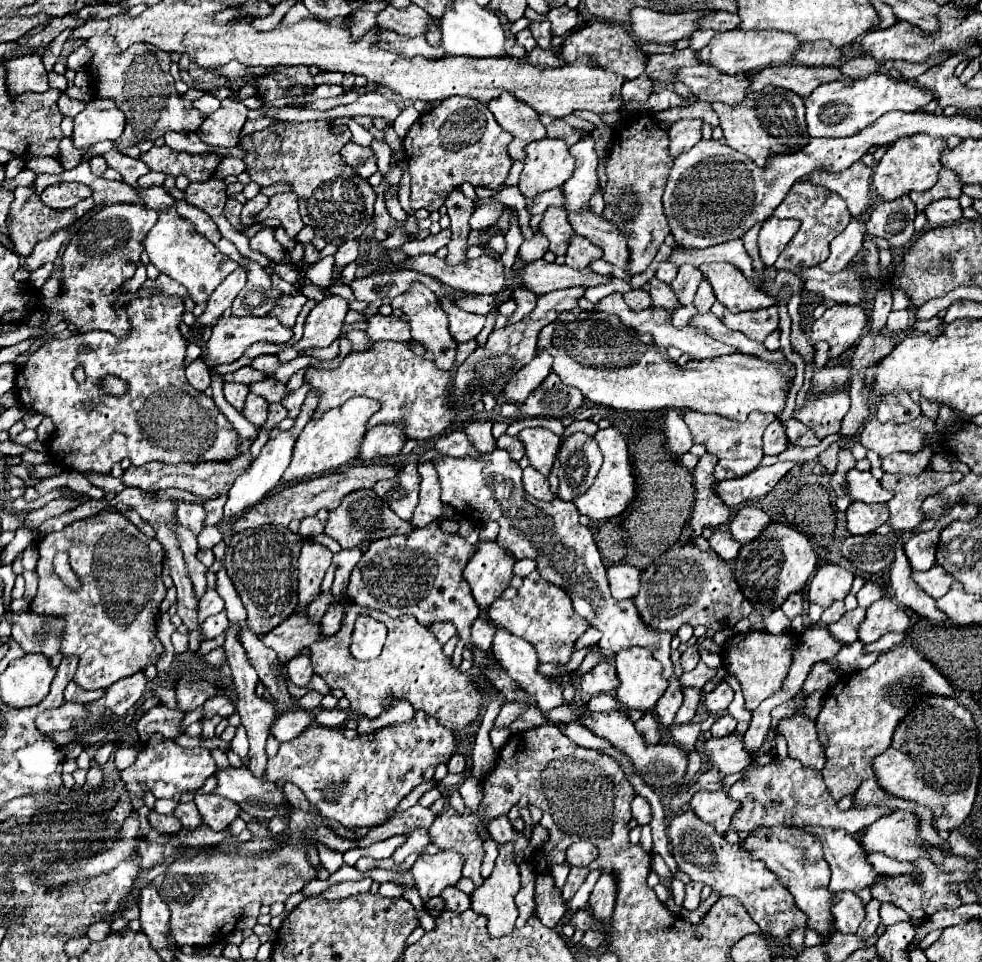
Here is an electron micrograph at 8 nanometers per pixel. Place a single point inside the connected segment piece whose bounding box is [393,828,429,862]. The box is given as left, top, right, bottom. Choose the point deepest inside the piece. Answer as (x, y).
(417, 840)

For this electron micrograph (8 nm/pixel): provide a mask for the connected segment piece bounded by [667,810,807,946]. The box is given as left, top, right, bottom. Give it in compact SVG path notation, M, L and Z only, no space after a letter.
M681 810L669 818L667 826L671 854L679 864L679 870L685 872L691 880L701 880L711 886L713 892L721 896L735 896L745 904L753 922L761 928L761 932L769 934L777 944L785 946L789 942L789 932L793 928L805 928L807 916L795 906L791 892L771 874L765 862L753 860L741 844L729 844L723 834L715 832L715 828L707 822L701 822L695 812Z

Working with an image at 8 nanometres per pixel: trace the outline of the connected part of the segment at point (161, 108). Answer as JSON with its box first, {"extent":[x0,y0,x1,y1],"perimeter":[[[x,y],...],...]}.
{"extent":[85,36,201,150],"perimeter":[[[93,36],[85,46],[93,52],[89,74],[93,86],[97,80],[97,98],[117,100],[117,108],[121,108],[127,118],[125,132],[117,140],[117,150],[133,146],[139,140],[157,140],[169,130],[189,134],[201,126],[201,112],[193,108],[191,100],[181,100],[175,90],[175,80],[169,74],[171,58],[167,52],[159,52],[152,44],[142,42],[121,52],[113,40],[105,40],[105,36]]]}

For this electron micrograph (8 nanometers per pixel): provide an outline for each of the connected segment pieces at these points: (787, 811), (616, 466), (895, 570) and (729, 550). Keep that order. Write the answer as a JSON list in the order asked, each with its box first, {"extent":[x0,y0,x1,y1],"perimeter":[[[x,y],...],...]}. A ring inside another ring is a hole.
[{"extent":[729,756,893,834],"perimeter":[[[789,756],[781,762],[773,760],[767,766],[757,766],[751,764],[747,770],[749,778],[739,780],[729,788],[729,796],[737,802],[743,804],[741,812],[733,816],[733,828],[735,830],[753,830],[761,826],[787,826],[787,824],[797,824],[797,826],[829,826],[829,828],[843,828],[849,834],[857,834],[863,826],[873,824],[881,816],[891,814],[893,810],[887,808],[877,808],[877,806],[865,806],[865,808],[851,808],[847,812],[841,812],[835,804],[835,800],[829,796],[823,778],[813,776],[809,768],[801,768],[797,760],[789,760]],[[775,798],[781,798],[781,804],[775,804]]]},{"extent":[573,428,637,522],"perimeter":[[[607,428],[607,430],[599,430],[595,434],[595,440],[603,452],[603,466],[597,472],[597,478],[593,486],[589,488],[589,492],[583,492],[581,496],[573,498],[573,504],[579,510],[579,514],[587,516],[593,522],[599,522],[599,520],[609,520],[623,514],[635,500],[637,484],[633,476],[633,464],[631,464],[631,456],[627,448],[627,438],[617,428]]]},{"extent":[891,540,947,622],"perimeter":[[[897,540],[895,560],[891,564],[891,588],[895,592],[897,602],[905,608],[911,608],[913,612],[917,612],[927,620],[933,620],[933,622],[947,620],[947,616],[935,606],[935,600],[929,594],[921,592],[921,588],[911,580],[909,574],[911,574],[911,564],[905,556],[903,542]]]},{"extent":[703,528,741,562],"perimeter":[[[705,528],[705,530],[703,530],[703,536],[709,540],[711,548],[713,548],[723,560],[729,562],[729,560],[735,560],[735,558],[737,558],[741,544],[737,544],[737,540],[733,540],[733,536],[731,536],[729,530],[725,530],[725,528],[715,528],[715,530]]]}]

